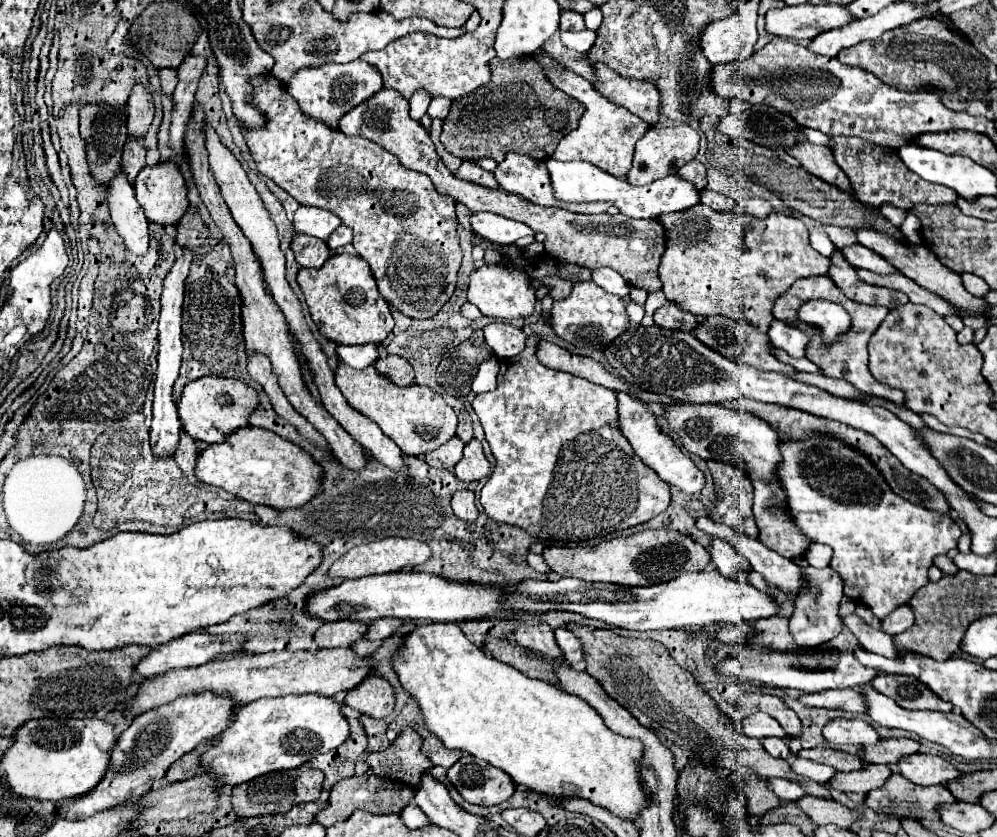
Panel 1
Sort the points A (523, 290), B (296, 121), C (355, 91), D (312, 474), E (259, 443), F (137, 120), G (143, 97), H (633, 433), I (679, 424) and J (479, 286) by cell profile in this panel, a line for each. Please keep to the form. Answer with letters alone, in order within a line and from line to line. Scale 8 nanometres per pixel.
A J
B
C
D E
F G
H
I

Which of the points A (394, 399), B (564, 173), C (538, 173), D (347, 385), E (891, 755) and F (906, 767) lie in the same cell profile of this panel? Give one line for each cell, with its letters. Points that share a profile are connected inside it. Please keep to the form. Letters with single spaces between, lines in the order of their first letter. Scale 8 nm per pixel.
A D
B
C
E
F

